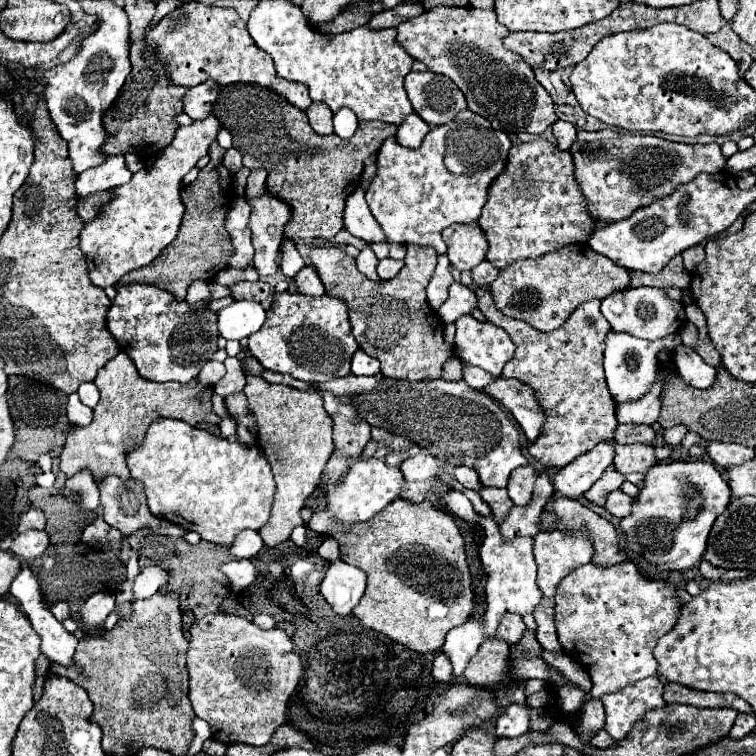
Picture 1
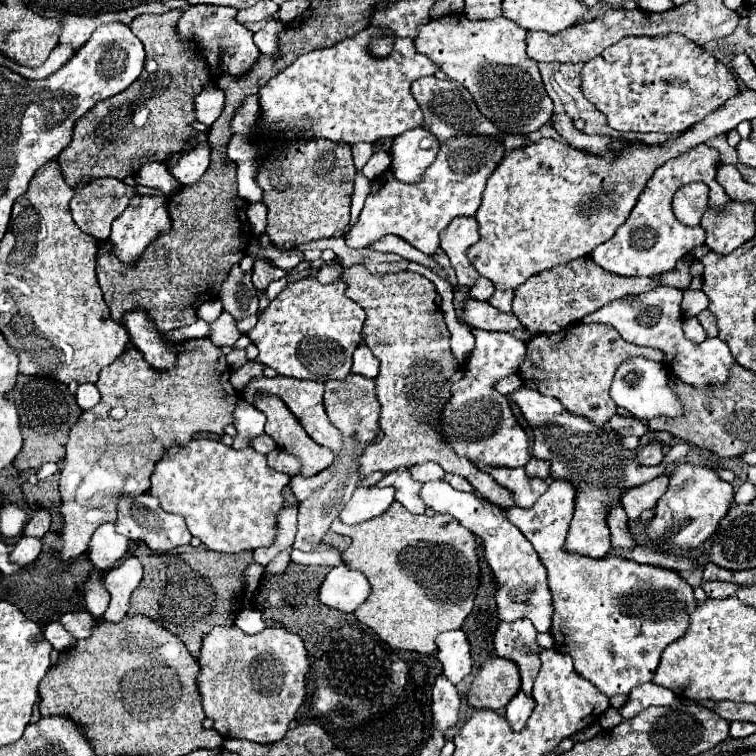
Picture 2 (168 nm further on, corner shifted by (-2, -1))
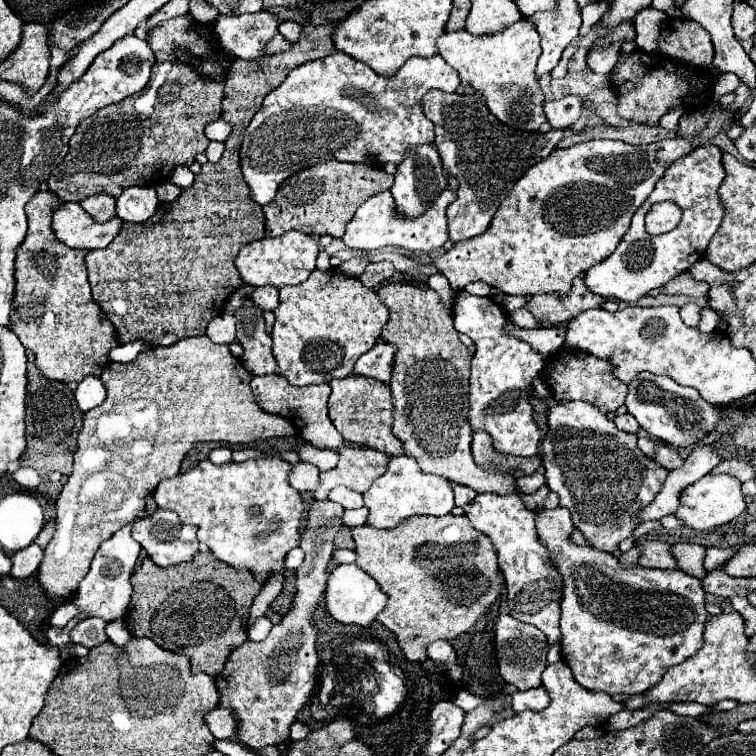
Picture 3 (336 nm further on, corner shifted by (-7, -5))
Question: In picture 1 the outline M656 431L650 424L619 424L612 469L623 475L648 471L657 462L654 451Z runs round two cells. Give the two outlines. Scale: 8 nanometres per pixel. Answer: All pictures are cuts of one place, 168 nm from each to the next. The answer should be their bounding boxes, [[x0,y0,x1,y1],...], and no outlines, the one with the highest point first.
[[614,424,656,445],[612,444,657,475]]

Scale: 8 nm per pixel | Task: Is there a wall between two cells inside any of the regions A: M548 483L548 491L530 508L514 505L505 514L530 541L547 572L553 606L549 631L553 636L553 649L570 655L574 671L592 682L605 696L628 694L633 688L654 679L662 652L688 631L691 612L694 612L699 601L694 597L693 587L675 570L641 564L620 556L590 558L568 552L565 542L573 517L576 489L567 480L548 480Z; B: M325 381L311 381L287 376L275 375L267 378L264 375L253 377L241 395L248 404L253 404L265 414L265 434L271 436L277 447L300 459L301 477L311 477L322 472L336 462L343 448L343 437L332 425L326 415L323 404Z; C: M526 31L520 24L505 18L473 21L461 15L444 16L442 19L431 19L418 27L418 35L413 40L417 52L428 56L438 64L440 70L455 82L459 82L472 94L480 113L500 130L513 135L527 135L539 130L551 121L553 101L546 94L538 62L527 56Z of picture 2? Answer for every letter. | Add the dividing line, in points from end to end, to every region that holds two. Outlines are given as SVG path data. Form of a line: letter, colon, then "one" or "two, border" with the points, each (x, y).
A: one
B: two, border (253, 404), (261, 394), (275, 395), (301, 427), (315, 441), (328, 448), (335, 460)
C: one

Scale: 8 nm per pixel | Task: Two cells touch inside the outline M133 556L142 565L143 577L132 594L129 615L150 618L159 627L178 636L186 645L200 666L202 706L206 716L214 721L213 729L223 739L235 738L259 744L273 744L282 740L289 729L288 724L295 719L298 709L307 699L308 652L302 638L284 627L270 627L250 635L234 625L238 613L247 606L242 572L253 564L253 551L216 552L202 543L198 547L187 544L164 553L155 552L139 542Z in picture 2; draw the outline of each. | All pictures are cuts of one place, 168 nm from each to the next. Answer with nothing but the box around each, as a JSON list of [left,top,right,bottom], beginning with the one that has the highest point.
[[129,542,253,660],[199,626,308,744]]

